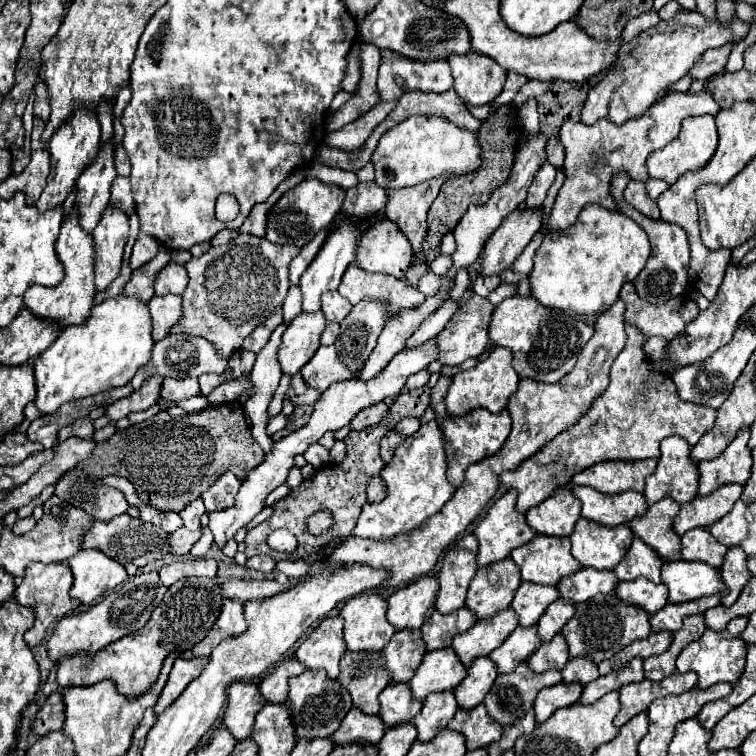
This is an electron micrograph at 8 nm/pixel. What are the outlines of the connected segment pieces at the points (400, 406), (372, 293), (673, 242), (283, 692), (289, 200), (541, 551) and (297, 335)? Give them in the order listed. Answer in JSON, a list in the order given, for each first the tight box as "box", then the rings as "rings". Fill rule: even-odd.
[{"box":[244,385,430,563],"rings":[[[424,385],[420,389],[414,389],[414,391],[402,391],[394,403],[390,405],[390,411],[386,413],[386,417],[378,423],[378,425],[372,425],[372,427],[366,427],[362,431],[351,431],[349,435],[343,440],[346,445],[346,457],[342,463],[336,463],[336,465],[326,465],[322,469],[316,471],[316,475],[308,481],[302,481],[298,487],[292,489],[292,493],[288,497],[284,497],[282,501],[274,503],[272,509],[272,517],[264,523],[260,523],[258,527],[254,527],[252,531],[248,531],[244,543],[246,543],[246,557],[252,557],[252,555],[260,555],[260,553],[266,553],[270,555],[276,563],[278,561],[300,561],[300,559],[306,559],[308,555],[316,553],[318,549],[322,549],[326,543],[334,541],[336,537],[340,535],[350,535],[352,529],[356,527],[356,521],[358,521],[358,515],[362,511],[362,505],[366,503],[366,483],[372,475],[378,475],[384,467],[384,461],[380,459],[380,453],[378,453],[378,445],[380,445],[380,439],[392,431],[396,427],[396,423],[404,417],[422,417],[426,407],[430,405],[430,387]],[[320,509],[330,509],[332,515],[334,515],[334,525],[314,537],[310,533],[306,533],[306,519],[320,511]],[[274,529],[288,529],[290,533],[294,533],[298,537],[298,549],[296,553],[292,555],[284,555],[284,553],[276,553],[272,551],[268,545],[266,545],[266,537],[274,531]]]},{"box":[338,263,426,317],"rings":[[[354,263],[346,269],[338,291],[352,305],[360,303],[362,299],[384,301],[388,305],[386,317],[396,317],[404,309],[414,309],[422,305],[426,299],[426,295],[422,295],[416,287],[408,285],[406,281],[400,281],[396,277],[366,273]]]},{"box":[612,173,690,303],"rings":[[[620,173],[620,177],[616,177],[616,181],[612,181],[612,193],[616,193],[616,201],[620,201],[620,211],[634,219],[650,237],[652,243],[652,255],[646,263],[646,267],[640,271],[640,275],[636,277],[634,285],[636,291],[642,299],[650,301],[650,303],[666,303],[668,299],[682,295],[688,287],[688,263],[690,263],[690,247],[688,247],[688,235],[680,225],[674,223],[664,223],[664,221],[654,221],[642,213],[638,213],[636,209],[632,209],[628,203],[624,203],[622,191],[626,187],[630,177],[624,177],[624,173]]]},{"box":[260,659,306,703],"rings":[[[284,659],[272,673],[262,679],[260,693],[266,697],[268,703],[284,703],[288,699],[288,679],[298,677],[304,671],[306,667],[298,659]]]},{"box":[266,179,346,247],"rings":[[[306,179],[288,193],[282,195],[282,199],[272,207],[272,213],[268,215],[268,231],[266,239],[272,243],[290,243],[296,247],[304,247],[312,237],[316,235],[322,225],[328,225],[336,213],[340,211],[340,205],[344,203],[346,191],[336,185],[326,185],[318,179]]]},{"box":[512,535,580,585],"rings":[[[536,535],[534,541],[514,549],[512,559],[520,567],[524,581],[540,585],[558,585],[562,577],[580,569],[570,553],[570,537]]]},{"box":[278,313,324,375],"rings":[[[300,313],[296,321],[284,331],[282,343],[278,347],[278,361],[282,365],[282,373],[294,375],[298,373],[320,347],[320,335],[324,331],[324,313]]]}]

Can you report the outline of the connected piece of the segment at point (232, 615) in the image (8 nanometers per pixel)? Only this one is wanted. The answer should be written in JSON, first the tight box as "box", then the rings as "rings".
{"box":[192,601,246,657],"rings":[[[224,601],[224,613],[220,613],[216,625],[212,631],[208,631],[208,635],[204,637],[204,641],[200,641],[198,645],[192,647],[194,657],[208,657],[210,651],[228,637],[236,637],[242,635],[246,629],[246,621],[244,621],[244,613],[242,613],[242,603],[238,601]]]}

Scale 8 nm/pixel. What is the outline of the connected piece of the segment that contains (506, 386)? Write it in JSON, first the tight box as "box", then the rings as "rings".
{"box":[446,347,518,415],"rings":[[[496,347],[484,361],[480,361],[476,367],[460,371],[448,393],[446,393],[446,407],[450,415],[460,415],[460,413],[468,413],[476,407],[488,409],[490,413],[500,413],[502,409],[506,409],[510,395],[516,393],[518,387],[518,373],[512,367],[512,351],[506,347]]]}

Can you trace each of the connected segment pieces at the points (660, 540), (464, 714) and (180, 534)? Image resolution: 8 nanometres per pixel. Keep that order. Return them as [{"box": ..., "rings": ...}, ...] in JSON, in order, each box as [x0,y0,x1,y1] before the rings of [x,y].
[{"box":[630,497,682,561],"rings":[[[664,497],[640,517],[630,521],[630,527],[636,537],[640,537],[644,543],[654,547],[654,551],[664,561],[676,561],[682,559],[680,549],[680,537],[672,529],[674,517],[680,511],[680,503],[676,503],[672,497]]]},{"box":[448,703,502,751],"rings":[[[484,703],[474,709],[458,709],[454,719],[448,723],[448,729],[458,731],[466,737],[468,751],[488,747],[490,743],[498,741],[502,733],[502,725],[492,721]]]},{"box":[168,529,200,555],"rings":[[[178,529],[168,537],[170,545],[170,555],[188,555],[192,545],[200,539],[200,531],[188,531],[188,529]]]}]

